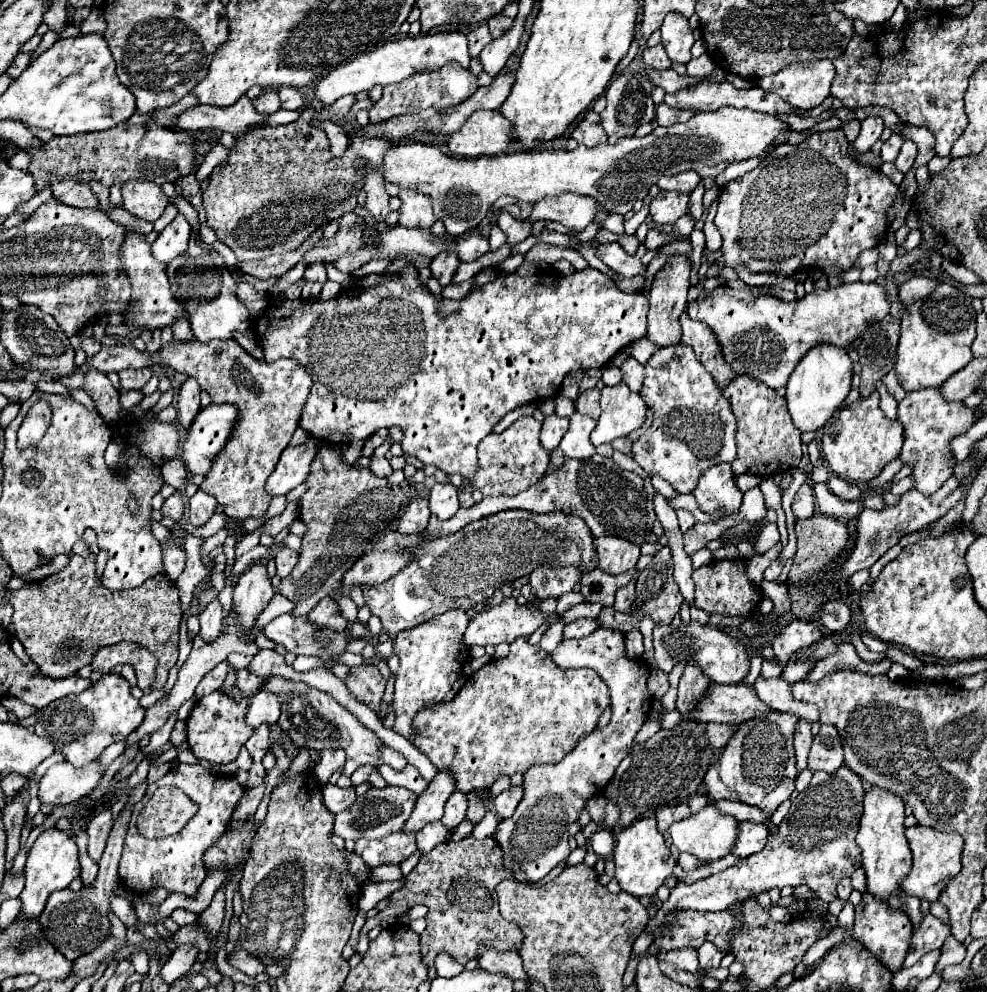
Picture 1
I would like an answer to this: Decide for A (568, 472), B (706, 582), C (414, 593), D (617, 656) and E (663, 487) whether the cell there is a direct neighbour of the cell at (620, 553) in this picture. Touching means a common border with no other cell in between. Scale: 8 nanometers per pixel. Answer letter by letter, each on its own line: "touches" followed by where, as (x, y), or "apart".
A: touches (620, 537)
B: apart
C: touches (595, 547)
D: apart
E: apart

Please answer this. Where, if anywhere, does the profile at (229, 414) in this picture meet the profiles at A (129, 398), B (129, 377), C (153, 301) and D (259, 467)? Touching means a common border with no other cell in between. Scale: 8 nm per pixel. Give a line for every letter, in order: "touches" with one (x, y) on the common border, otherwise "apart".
A: apart
B: apart
C: apart
D: touches (231, 430)

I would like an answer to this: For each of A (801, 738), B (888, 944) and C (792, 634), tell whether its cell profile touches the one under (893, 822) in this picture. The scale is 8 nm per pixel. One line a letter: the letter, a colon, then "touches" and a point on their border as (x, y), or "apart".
A: apart
B: touches (876, 899)
C: apart

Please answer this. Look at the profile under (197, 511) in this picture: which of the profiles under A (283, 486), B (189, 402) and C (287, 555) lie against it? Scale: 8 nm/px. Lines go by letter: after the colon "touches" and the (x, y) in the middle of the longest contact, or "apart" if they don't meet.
A: apart
B: apart
C: apart

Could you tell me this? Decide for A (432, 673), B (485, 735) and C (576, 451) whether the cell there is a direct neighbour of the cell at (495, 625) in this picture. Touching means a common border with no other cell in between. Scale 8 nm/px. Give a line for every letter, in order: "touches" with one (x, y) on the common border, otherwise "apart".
A: touches (463, 635)
B: touches (518, 638)
C: apart

